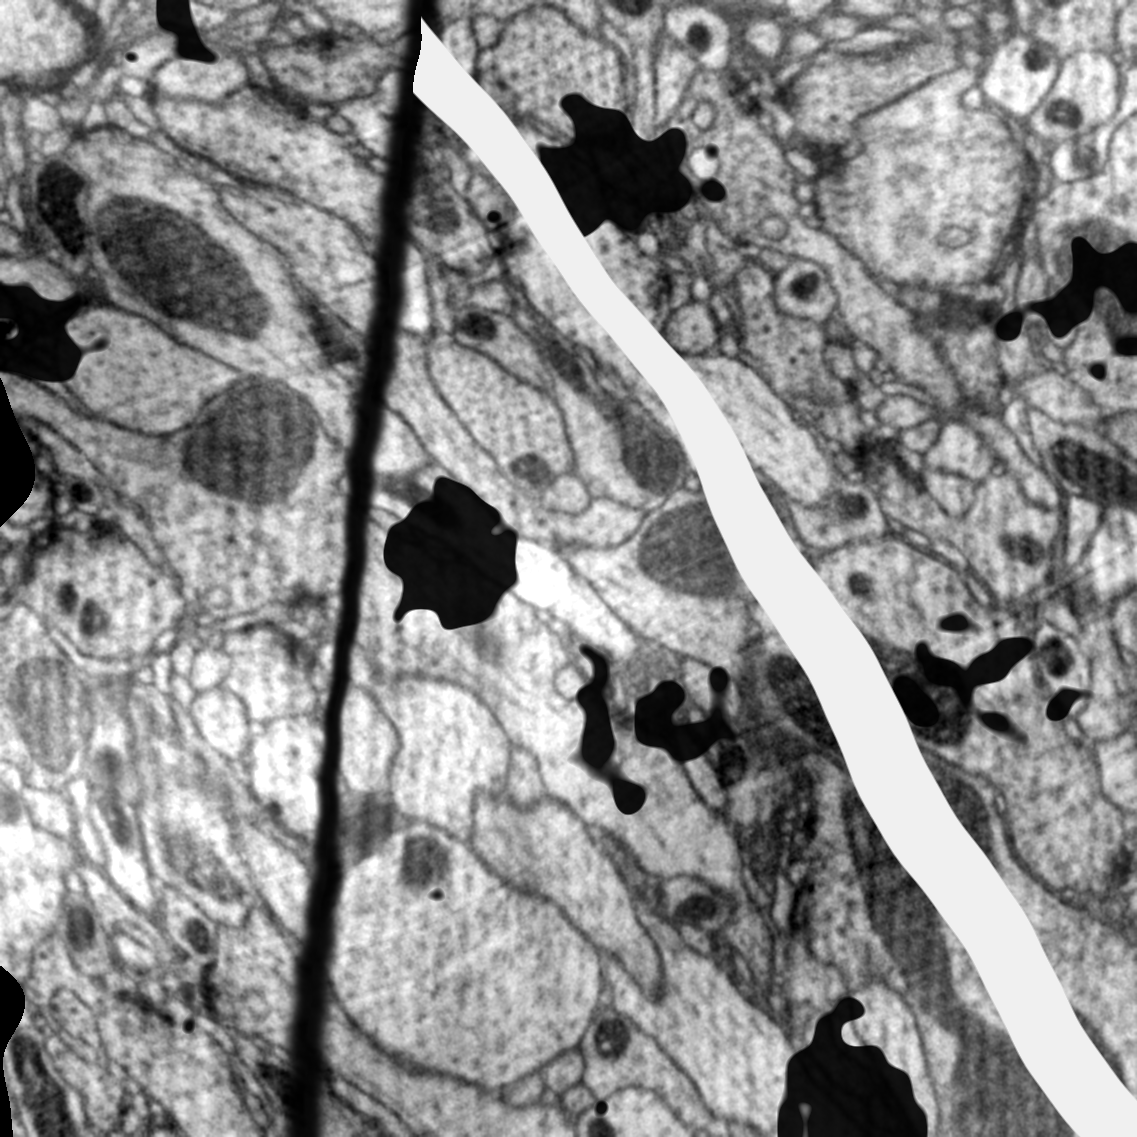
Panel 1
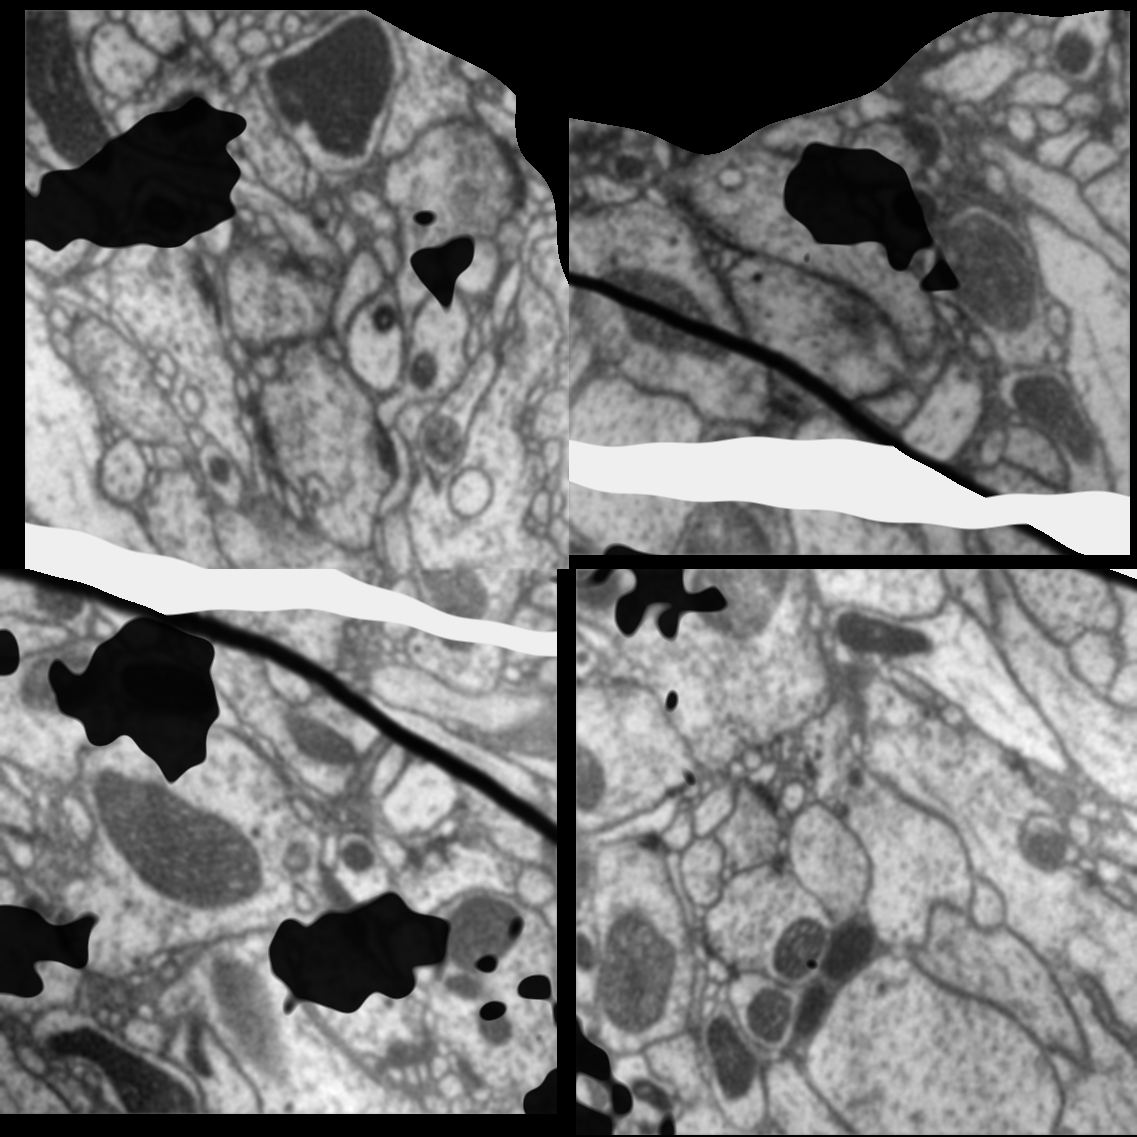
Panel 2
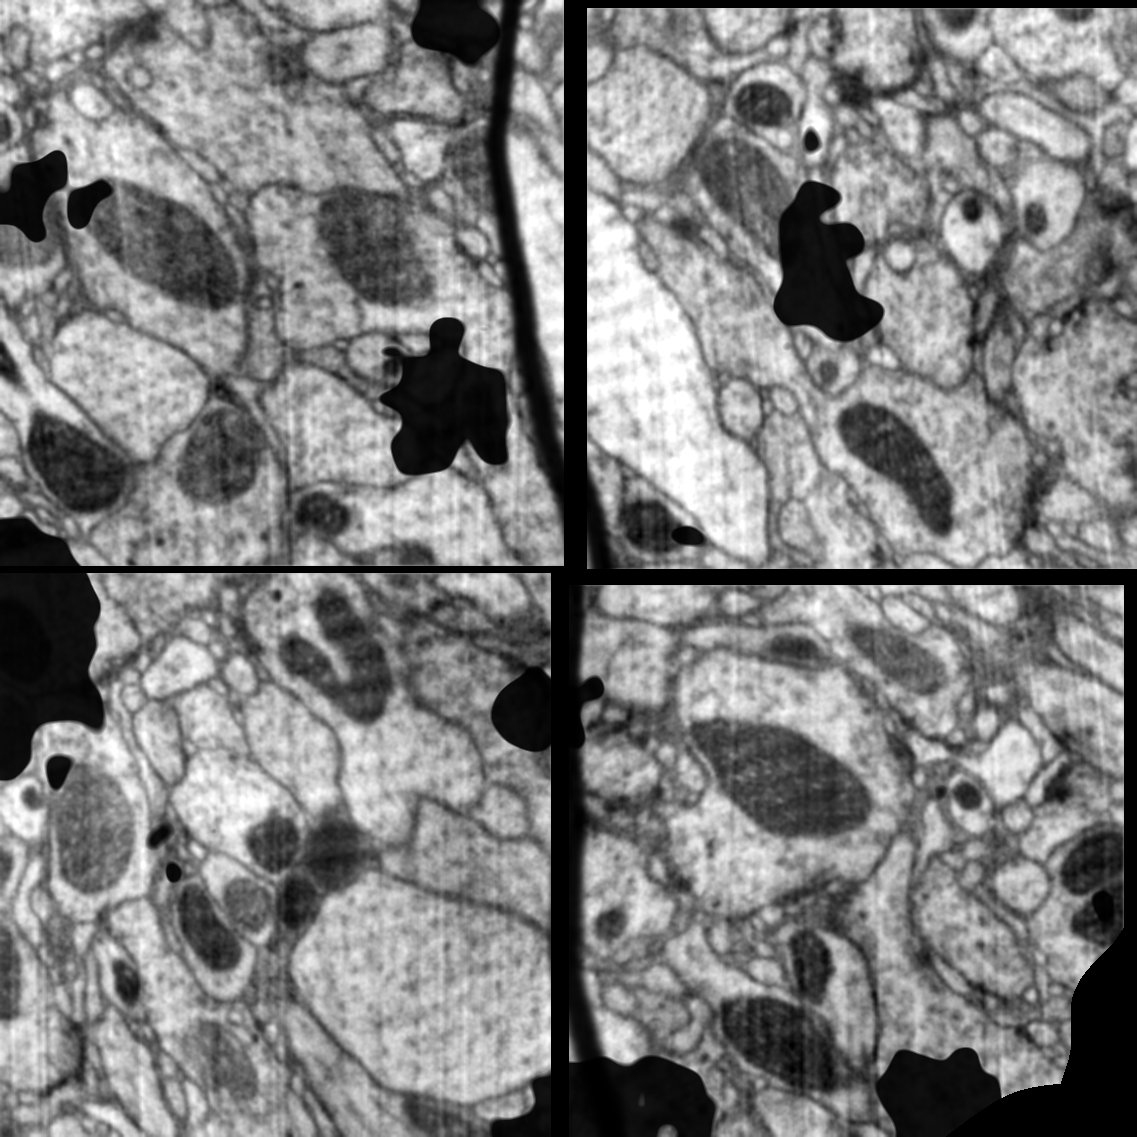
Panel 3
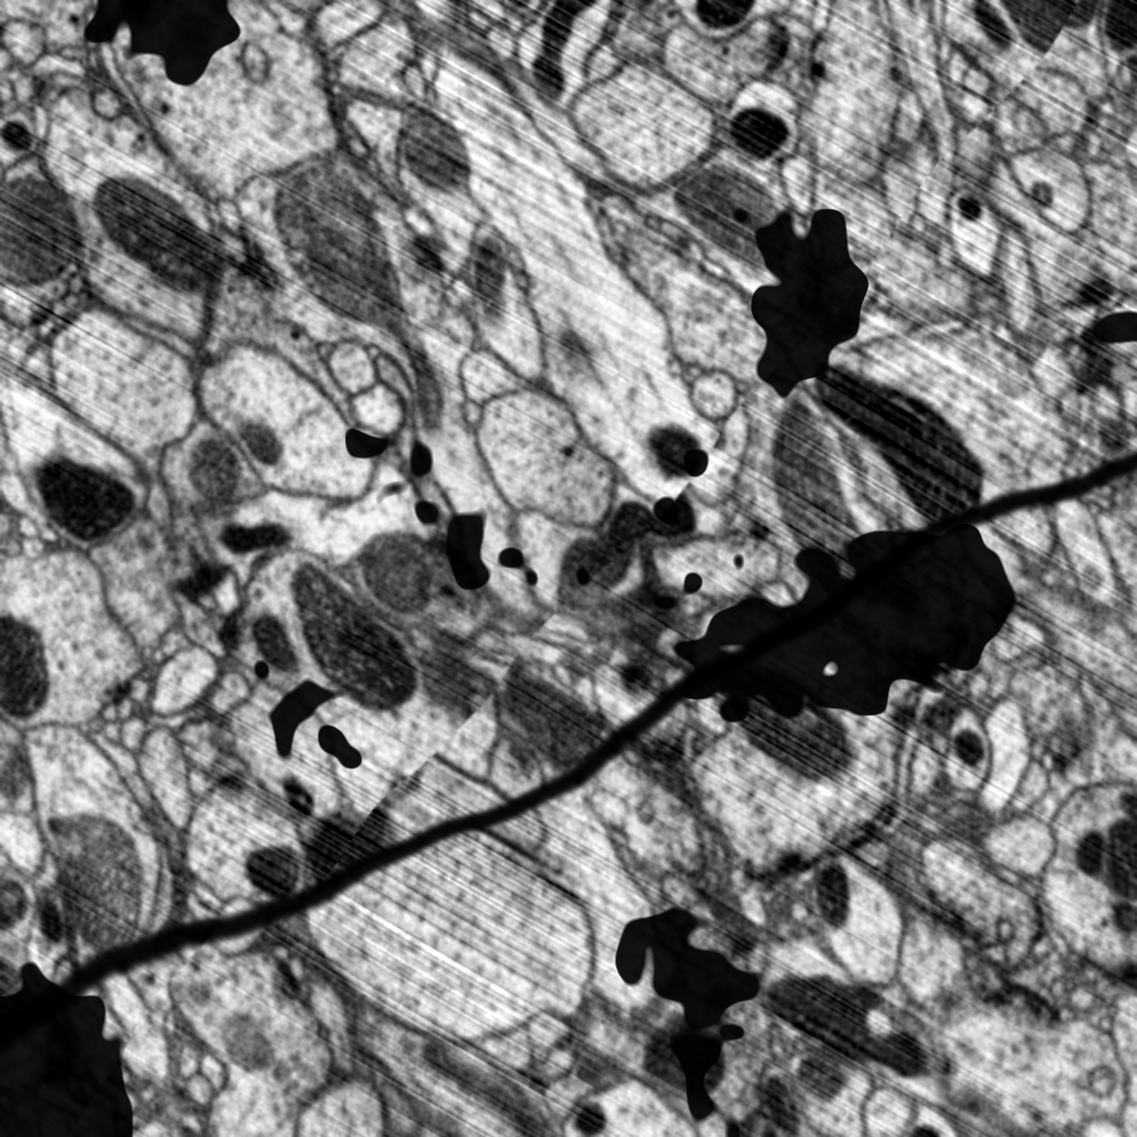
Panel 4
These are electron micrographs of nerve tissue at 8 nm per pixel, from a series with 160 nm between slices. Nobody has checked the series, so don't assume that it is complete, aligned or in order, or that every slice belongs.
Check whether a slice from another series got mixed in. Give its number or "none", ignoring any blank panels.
none

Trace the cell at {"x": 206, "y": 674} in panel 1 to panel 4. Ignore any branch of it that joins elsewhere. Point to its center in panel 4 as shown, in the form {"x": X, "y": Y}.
{"x": 183, "y": 682}

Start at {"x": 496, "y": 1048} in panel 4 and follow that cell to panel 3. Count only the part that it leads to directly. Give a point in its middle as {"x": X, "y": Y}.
{"x": 507, "y": 1111}

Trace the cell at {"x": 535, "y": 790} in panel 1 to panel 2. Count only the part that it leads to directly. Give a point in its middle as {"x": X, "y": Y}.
{"x": 989, "y": 909}

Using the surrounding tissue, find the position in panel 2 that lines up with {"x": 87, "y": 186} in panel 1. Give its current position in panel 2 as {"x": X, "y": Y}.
{"x": 612, "y": 268}

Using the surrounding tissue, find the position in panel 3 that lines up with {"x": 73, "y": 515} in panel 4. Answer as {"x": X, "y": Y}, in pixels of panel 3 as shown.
{"x": 82, "y": 496}

